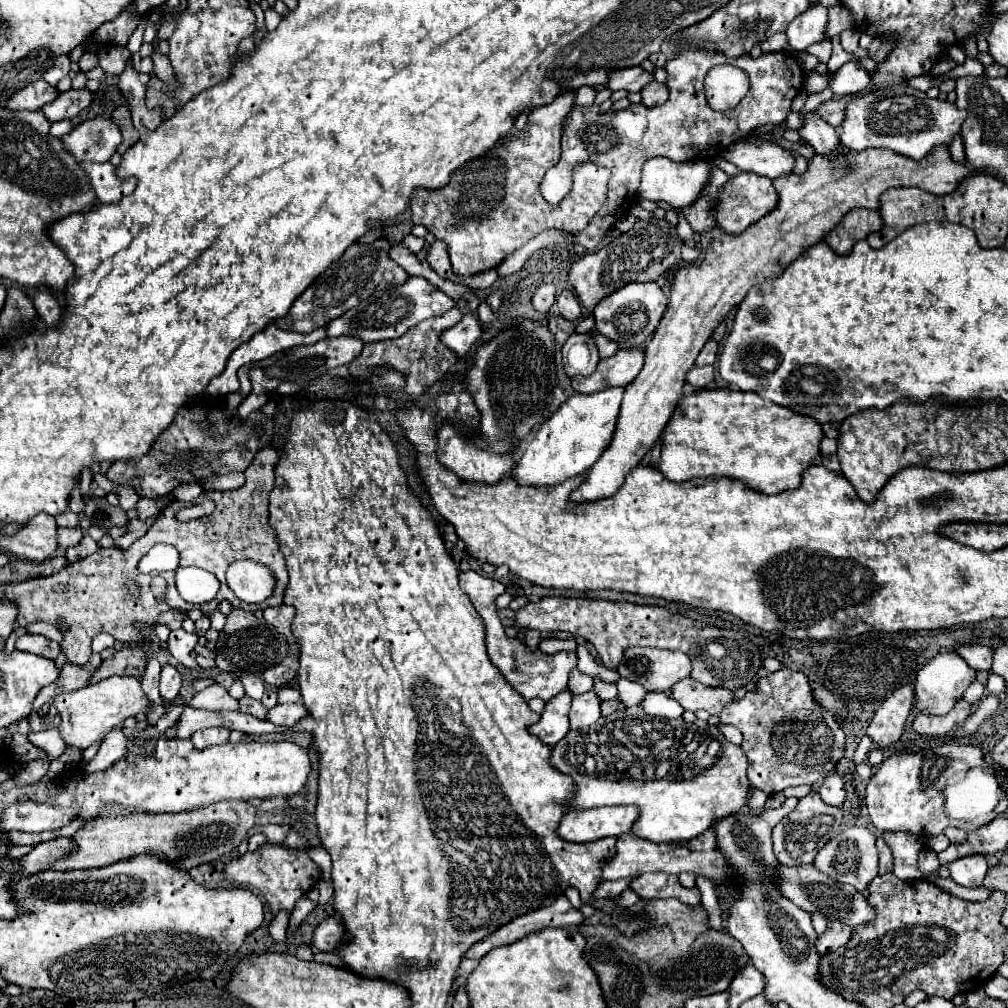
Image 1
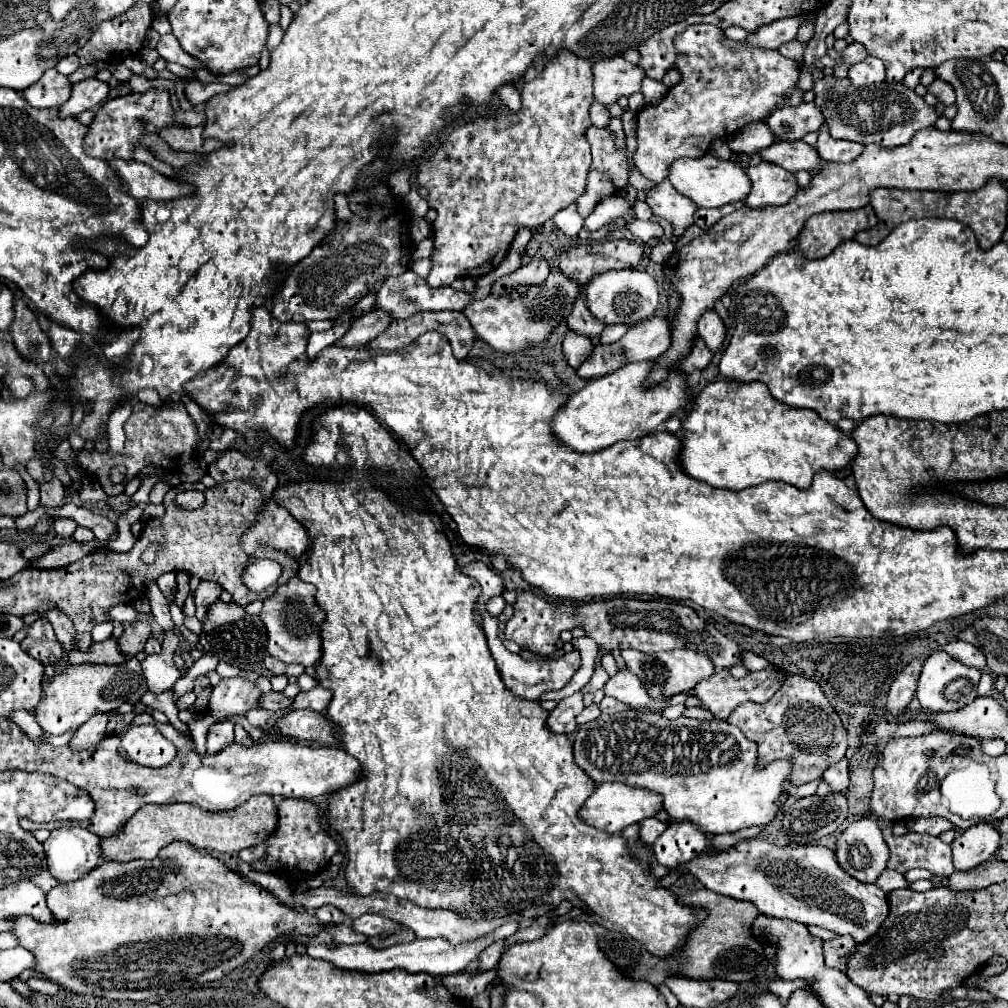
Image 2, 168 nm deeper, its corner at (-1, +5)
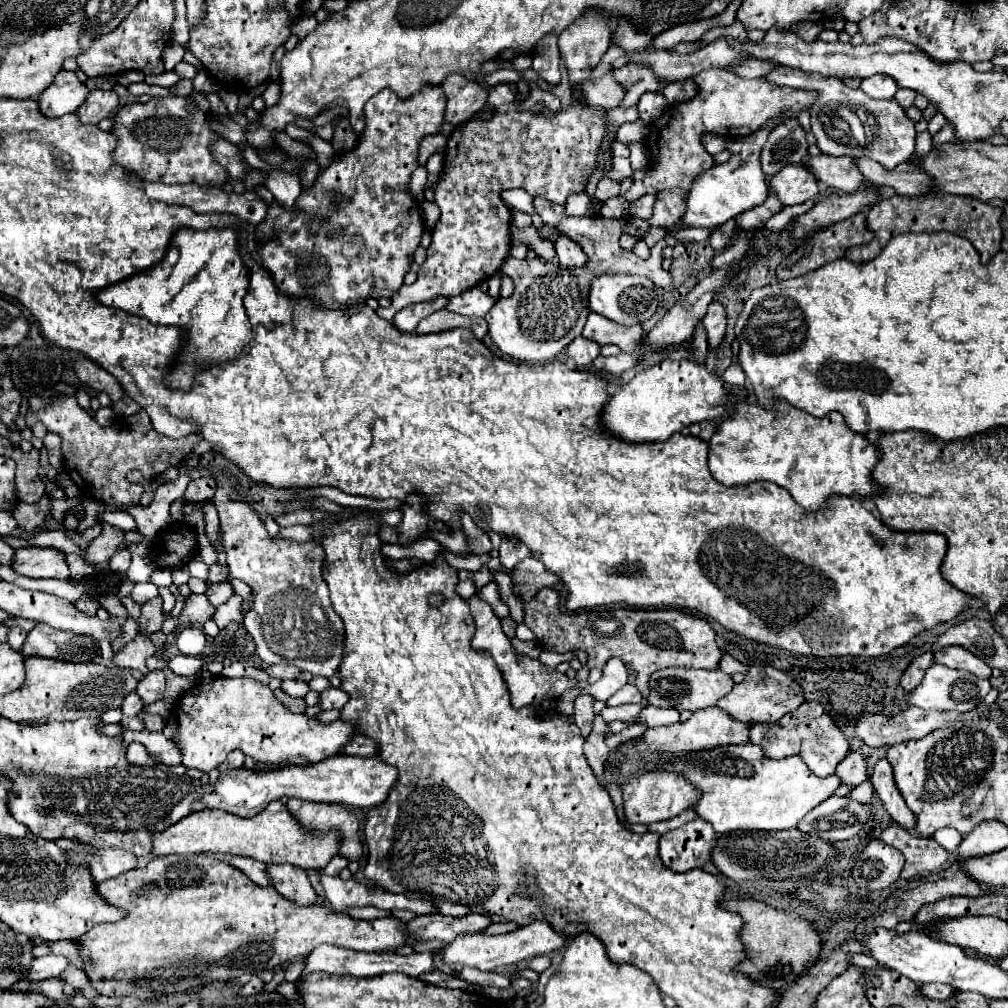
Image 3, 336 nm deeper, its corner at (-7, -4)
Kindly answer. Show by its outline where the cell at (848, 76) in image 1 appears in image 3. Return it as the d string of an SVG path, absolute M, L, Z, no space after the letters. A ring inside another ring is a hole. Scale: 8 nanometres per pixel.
M869 76L861 82L861 90L871 98L893 98L897 92L897 82L889 76Z

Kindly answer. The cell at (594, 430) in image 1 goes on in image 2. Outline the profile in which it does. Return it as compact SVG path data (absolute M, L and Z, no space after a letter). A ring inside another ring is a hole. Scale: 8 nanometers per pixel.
M655 361L629 363L615 373L589 381L555 413L551 421L553 435L577 453L595 453L617 441L641 439L643 435L659 429L659 425L663 425L671 415L679 413L687 405L691 389L685 381L687 375L679 369L671 369L669 377L663 383L643 387L653 365Z

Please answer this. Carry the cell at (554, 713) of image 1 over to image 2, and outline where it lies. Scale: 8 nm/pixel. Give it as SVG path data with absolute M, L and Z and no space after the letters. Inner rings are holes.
M577 691L573 693L571 697L565 697L559 701L559 705L551 711L549 719L547 719L547 727L553 731L553 733L565 733L565 735L571 735L573 729L577 727L577 721L575 717L583 711L583 693Z

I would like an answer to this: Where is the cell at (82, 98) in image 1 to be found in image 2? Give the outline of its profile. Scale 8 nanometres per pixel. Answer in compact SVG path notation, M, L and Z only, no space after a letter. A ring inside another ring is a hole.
M85 79L73 85L73 93L67 103L59 107L61 117L77 117L79 113L101 105L107 99L107 83L99 79Z

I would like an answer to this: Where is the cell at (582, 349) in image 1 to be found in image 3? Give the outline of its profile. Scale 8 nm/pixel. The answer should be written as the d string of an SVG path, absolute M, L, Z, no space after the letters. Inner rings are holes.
M579 336L579 338L575 338L575 340L569 344L567 354L573 358L573 362L577 364L577 368L587 368L587 366L591 366L591 362L599 356L599 346Z

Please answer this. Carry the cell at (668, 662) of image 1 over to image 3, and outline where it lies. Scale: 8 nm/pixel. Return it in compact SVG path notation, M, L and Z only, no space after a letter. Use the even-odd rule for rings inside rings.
M665 668L649 678L649 696L647 704L657 706L657 708L675 708L679 712L683 710L699 710L699 708L709 708L715 706L719 698L723 698L731 688L733 680L729 674L721 670L701 670L701 668Z

